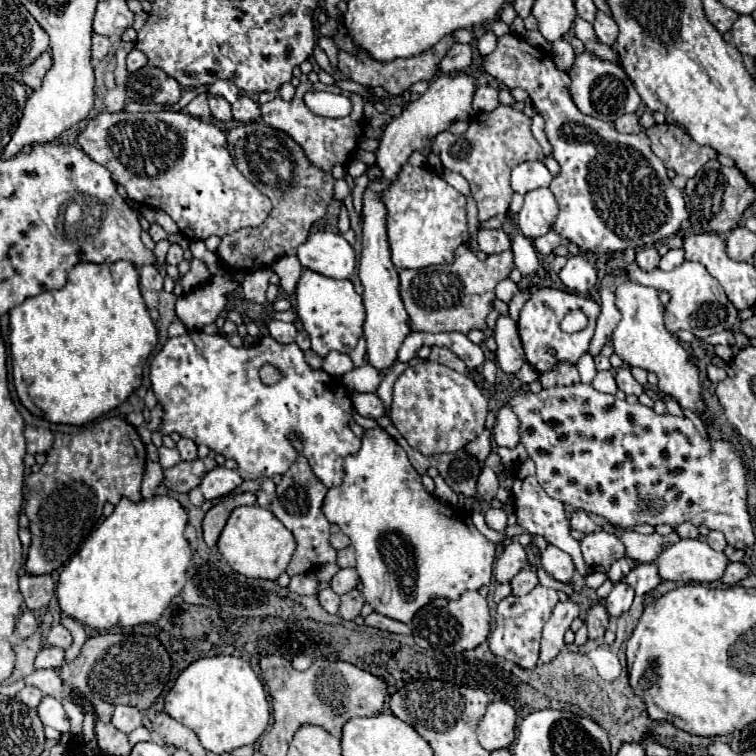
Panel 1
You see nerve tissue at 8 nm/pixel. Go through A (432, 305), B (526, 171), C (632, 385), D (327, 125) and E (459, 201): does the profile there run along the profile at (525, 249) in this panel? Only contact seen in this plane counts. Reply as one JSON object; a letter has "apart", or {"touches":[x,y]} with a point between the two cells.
{"A":{"touches":[512,258]},"B":"apart","C":"apart","D":"apart","E":"apart"}

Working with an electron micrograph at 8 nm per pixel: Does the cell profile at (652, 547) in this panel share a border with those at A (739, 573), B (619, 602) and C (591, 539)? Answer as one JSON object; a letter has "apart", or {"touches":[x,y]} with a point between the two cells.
{"A":"apart","B":"apart","C":{"touches":[623,544]}}

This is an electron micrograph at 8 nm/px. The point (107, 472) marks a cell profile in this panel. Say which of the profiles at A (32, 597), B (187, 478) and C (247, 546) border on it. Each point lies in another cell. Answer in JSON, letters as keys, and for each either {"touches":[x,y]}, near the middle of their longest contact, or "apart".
{"A":{"touches":[35,574]},"B":"apart","C":"apart"}

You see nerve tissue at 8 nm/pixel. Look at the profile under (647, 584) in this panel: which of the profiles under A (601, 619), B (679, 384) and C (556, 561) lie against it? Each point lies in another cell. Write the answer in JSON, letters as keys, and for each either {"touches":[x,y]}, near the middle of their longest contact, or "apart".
{"A":"apart","B":"apart","C":"apart"}

